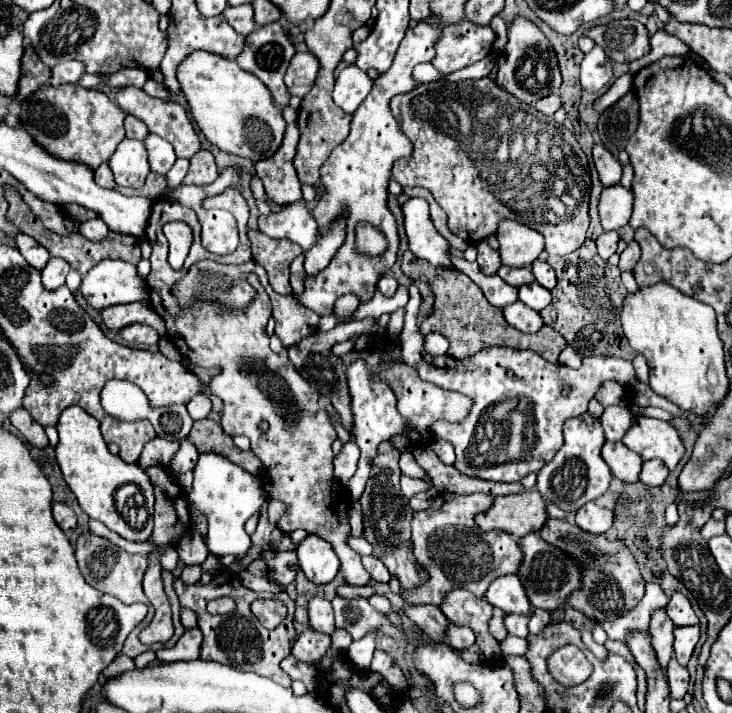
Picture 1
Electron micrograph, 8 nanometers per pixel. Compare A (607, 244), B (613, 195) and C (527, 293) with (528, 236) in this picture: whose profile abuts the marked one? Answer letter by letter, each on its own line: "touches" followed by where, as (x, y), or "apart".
A: apart
B: apart
C: apart

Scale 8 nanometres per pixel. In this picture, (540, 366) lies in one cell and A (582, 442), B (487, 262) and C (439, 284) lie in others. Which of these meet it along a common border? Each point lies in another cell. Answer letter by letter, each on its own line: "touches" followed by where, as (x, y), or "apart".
A: touches (563, 439)
B: apart
C: touches (505, 347)

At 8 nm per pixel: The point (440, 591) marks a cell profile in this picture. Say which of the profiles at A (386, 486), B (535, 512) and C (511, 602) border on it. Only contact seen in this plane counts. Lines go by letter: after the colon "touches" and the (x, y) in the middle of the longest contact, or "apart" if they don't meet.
A: touches (413, 554)
B: touches (495, 528)
C: touches (495, 579)

